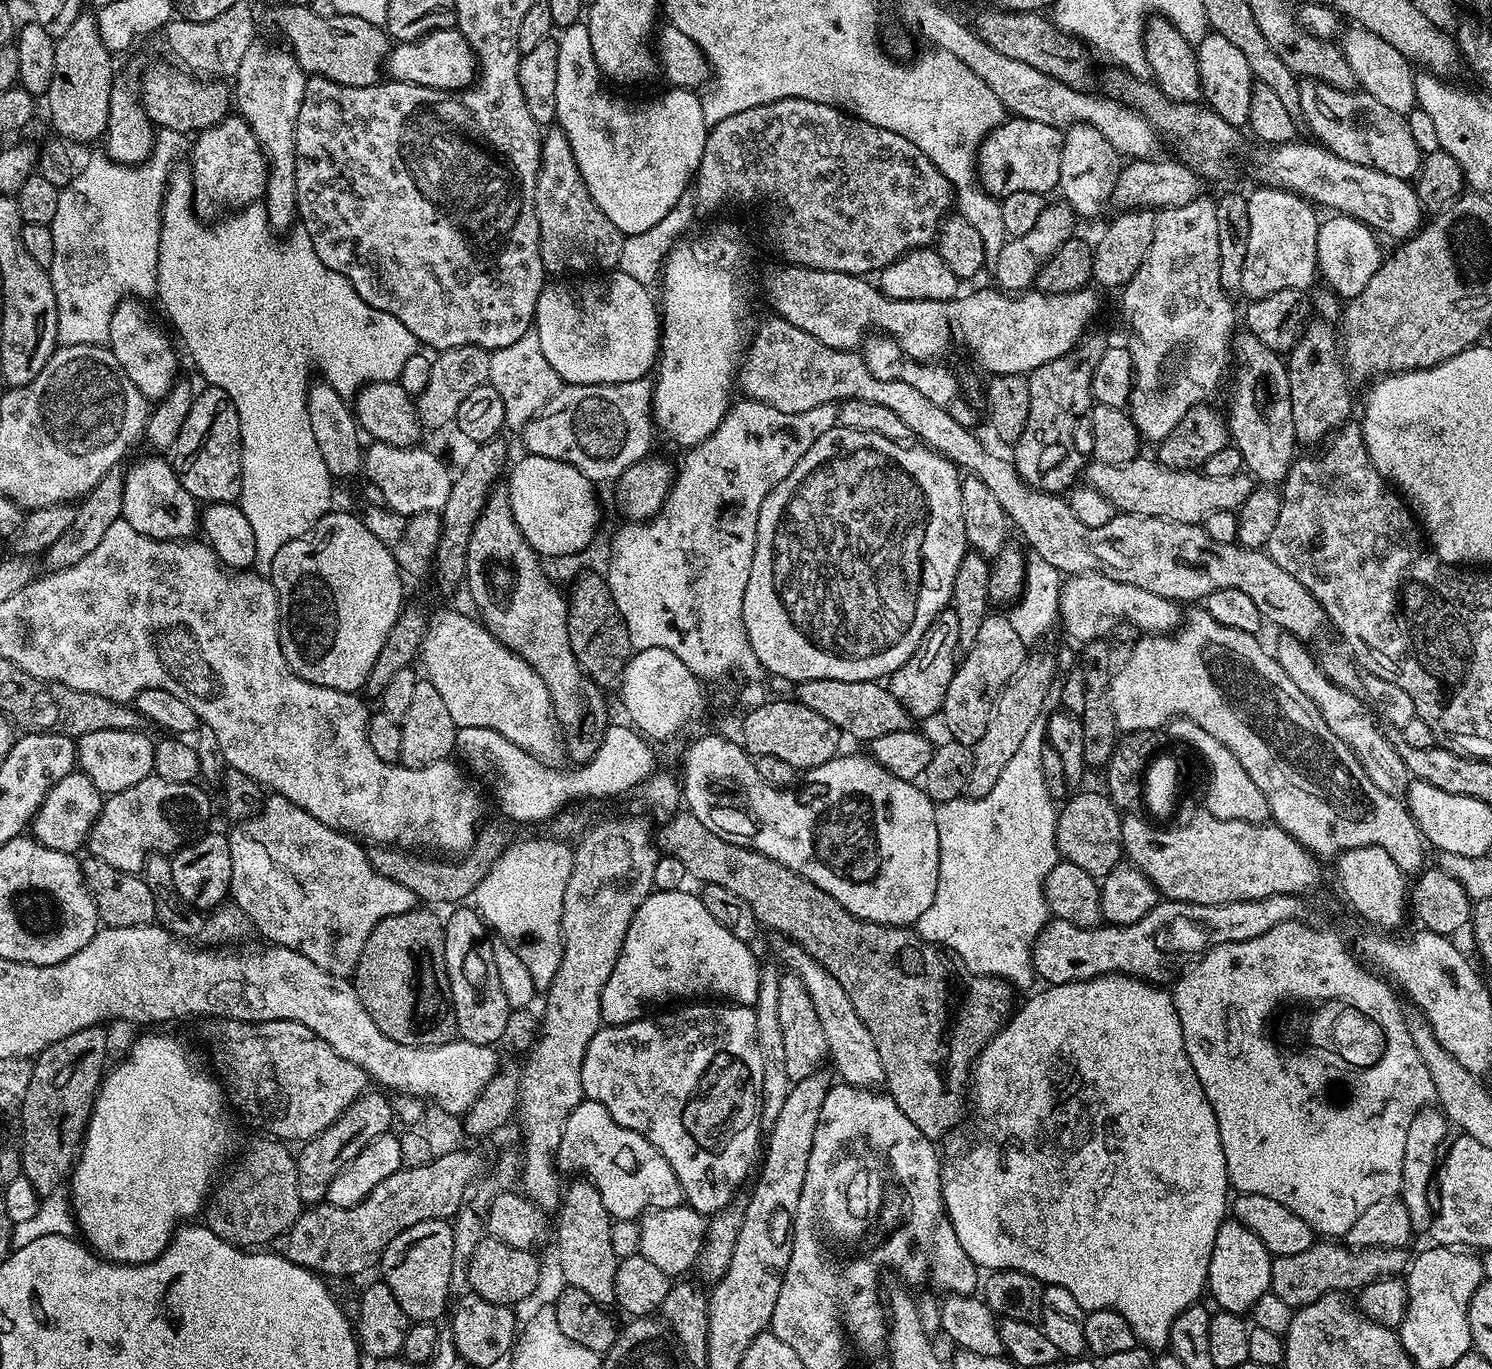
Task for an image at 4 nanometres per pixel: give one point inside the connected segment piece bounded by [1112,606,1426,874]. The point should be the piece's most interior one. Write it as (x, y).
(1316, 790)

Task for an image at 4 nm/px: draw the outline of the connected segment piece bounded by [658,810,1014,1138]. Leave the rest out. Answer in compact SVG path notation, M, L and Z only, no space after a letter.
M687 810L677 811L675 814L669 815L665 820L668 821L661 828L658 828L659 851L663 855L678 858L679 862L684 865L687 875L692 880L693 878L700 880L701 885L717 884L718 886L726 886L726 890L738 894L738 898L742 898L742 902L746 902L746 906L750 906L750 910L754 910L757 925L764 927L765 924L766 927L773 928L771 930L773 933L794 941L798 946L802 946L802 950L806 950L806 954L810 954L810 958L814 958L826 971L834 974L834 978L838 978L838 982L842 982L842 990L846 990L846 998L850 998L858 1018L862 1018L866 1030L870 1030L870 1038L874 1038L874 1046L878 1046L878 1058L882 1062L887 1095L891 1096L892 1101L898 1106L898 1110L902 1110L902 1114L906 1114L906 1118L910 1118L910 1122L914 1122L914 1126L918 1126L918 1130L922 1130L924 1136L929 1138L937 1138L936 1136L940 1136L939 1138L947 1137L948 1133L965 1119L966 1093L970 1088L970 1073L975 1065L976 1057L993 1040L996 1033L1008 1023L1014 1011L1014 1003L1012 1004L1014 989L1012 985L1007 980L998 980L994 976L977 976L951 952L935 944L926 943L911 927L895 928L885 924L866 922L852 916L850 910L846 910L837 900L830 898L830 894L826 894L826 890L822 890L818 886L814 886L814 882L802 878L802 874L774 862L774 858L766 858L766 854L758 854L753 848L743 848L734 842L726 842L722 838L718 838L718 834L710 834L710 830L706 830L706 826L702 826L702 822L698 822L698 818L694 818L692 813Z

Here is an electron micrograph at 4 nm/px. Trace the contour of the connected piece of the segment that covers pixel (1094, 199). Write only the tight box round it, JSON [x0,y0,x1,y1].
[1058,124,1122,219]

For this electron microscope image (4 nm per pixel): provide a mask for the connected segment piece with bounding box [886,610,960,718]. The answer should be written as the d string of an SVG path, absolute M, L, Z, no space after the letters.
M945 610L936 615L936 623L928 629L922 643L914 654L892 673L886 687L894 694L900 705L908 711L909 717L932 716L944 707L946 690L950 690L950 678L954 678L958 663L958 614Z

